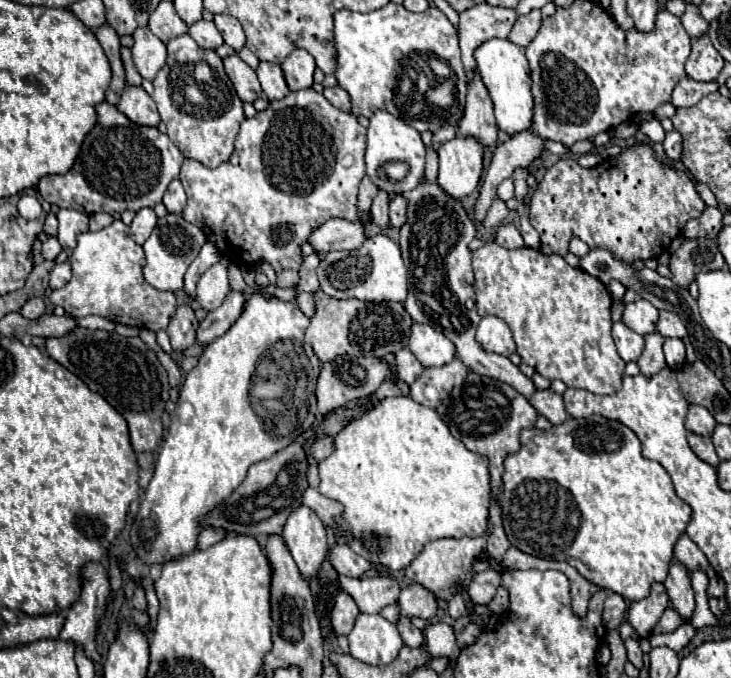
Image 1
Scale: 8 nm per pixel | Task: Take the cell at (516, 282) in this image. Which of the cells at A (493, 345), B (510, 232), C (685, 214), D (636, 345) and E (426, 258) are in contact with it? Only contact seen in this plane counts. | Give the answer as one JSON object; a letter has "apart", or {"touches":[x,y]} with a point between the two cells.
{"A":{"touches":[508,326]},"B":{"touches":[504,246]},"C":{"touches":[559,255]},"D":{"touches":[615,344]},"E":{"touches":[474,286]}}

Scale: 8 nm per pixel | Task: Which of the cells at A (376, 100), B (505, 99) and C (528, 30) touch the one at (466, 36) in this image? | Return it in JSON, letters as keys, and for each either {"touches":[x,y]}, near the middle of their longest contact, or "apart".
{"A":{"touches":[460,56]},"B":{"touches":[480,44]},"C":{"touches":[512,26]}}

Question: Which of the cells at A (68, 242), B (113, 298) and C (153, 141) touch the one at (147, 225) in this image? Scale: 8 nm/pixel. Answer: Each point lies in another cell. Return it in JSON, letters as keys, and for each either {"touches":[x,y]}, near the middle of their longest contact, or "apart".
{"A":"apart","B":{"touches":[132,238]},"C":{"touches":[144,207]}}

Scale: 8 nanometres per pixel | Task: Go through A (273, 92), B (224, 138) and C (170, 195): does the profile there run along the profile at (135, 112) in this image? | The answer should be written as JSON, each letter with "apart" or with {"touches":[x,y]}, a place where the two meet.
{"A":"apart","B":{"touches":[156,108]},"C":"apart"}

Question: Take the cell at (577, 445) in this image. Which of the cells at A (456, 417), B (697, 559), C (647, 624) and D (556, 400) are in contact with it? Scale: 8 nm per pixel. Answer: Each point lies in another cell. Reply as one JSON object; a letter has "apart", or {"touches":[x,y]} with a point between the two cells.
{"A":{"touches":[512,452]},"B":{"touches":[675,544]},"C":{"touches":[648,593]},"D":{"touches":[561,422]}}

